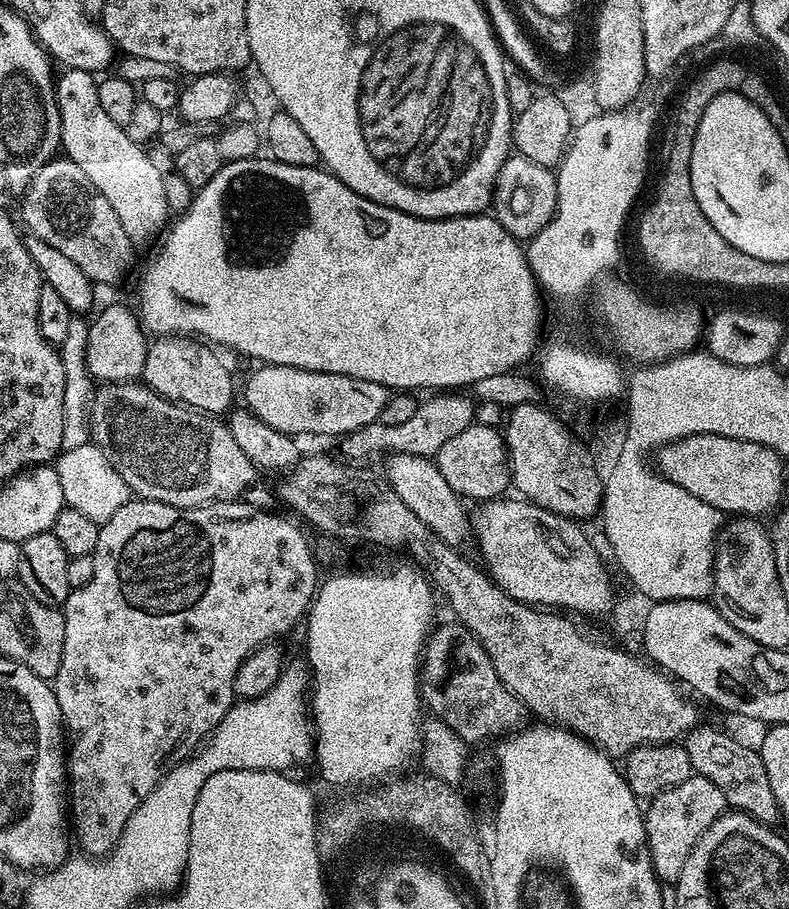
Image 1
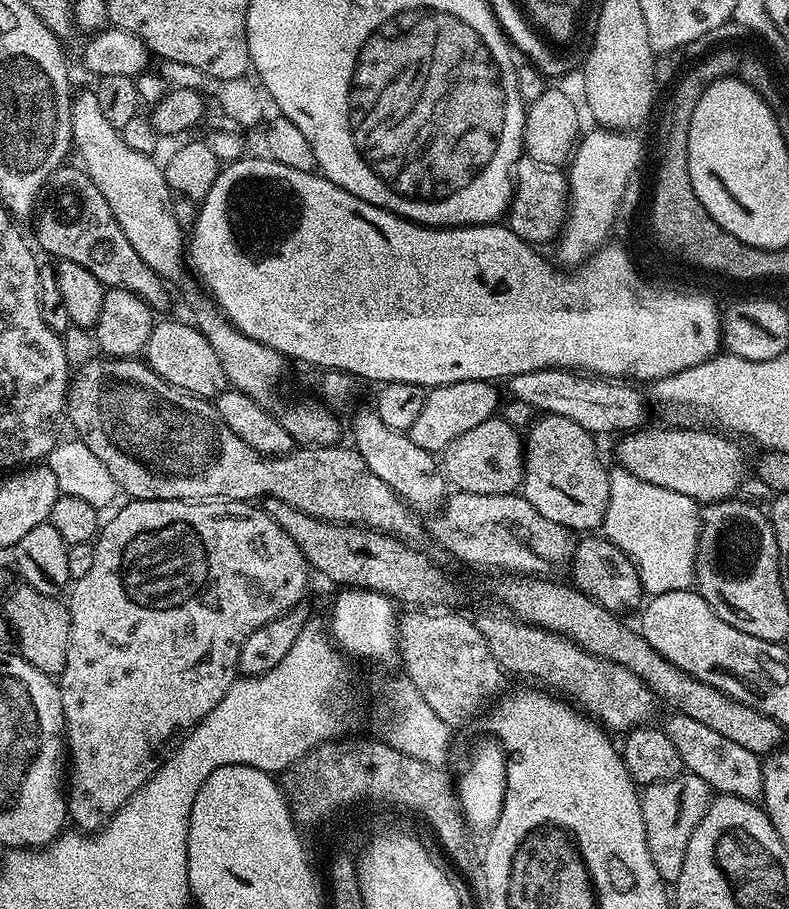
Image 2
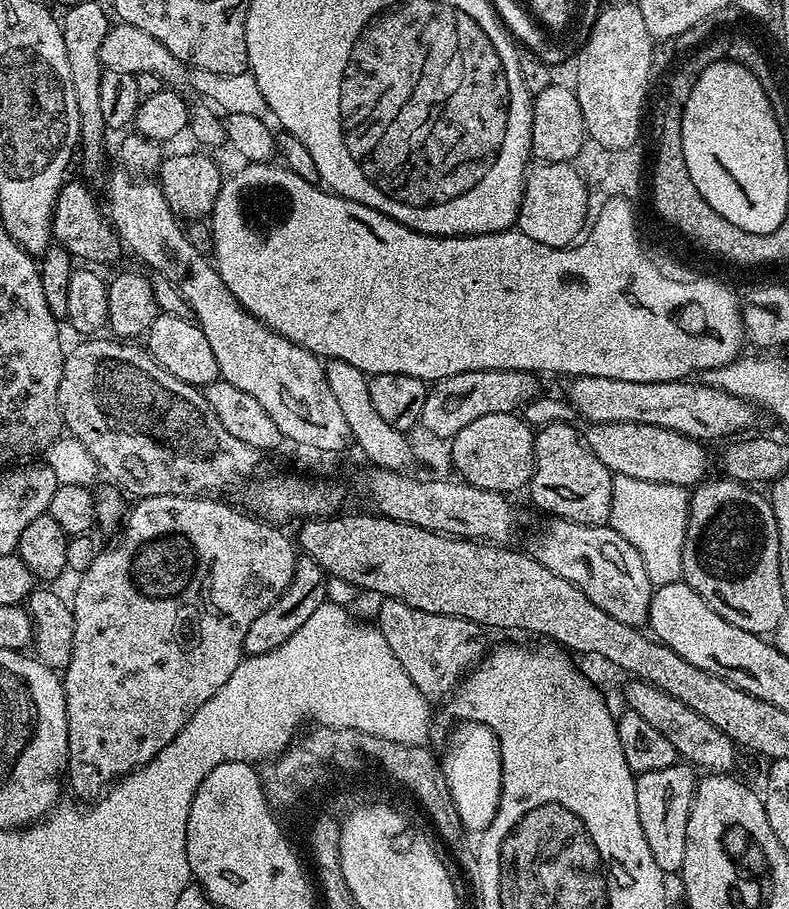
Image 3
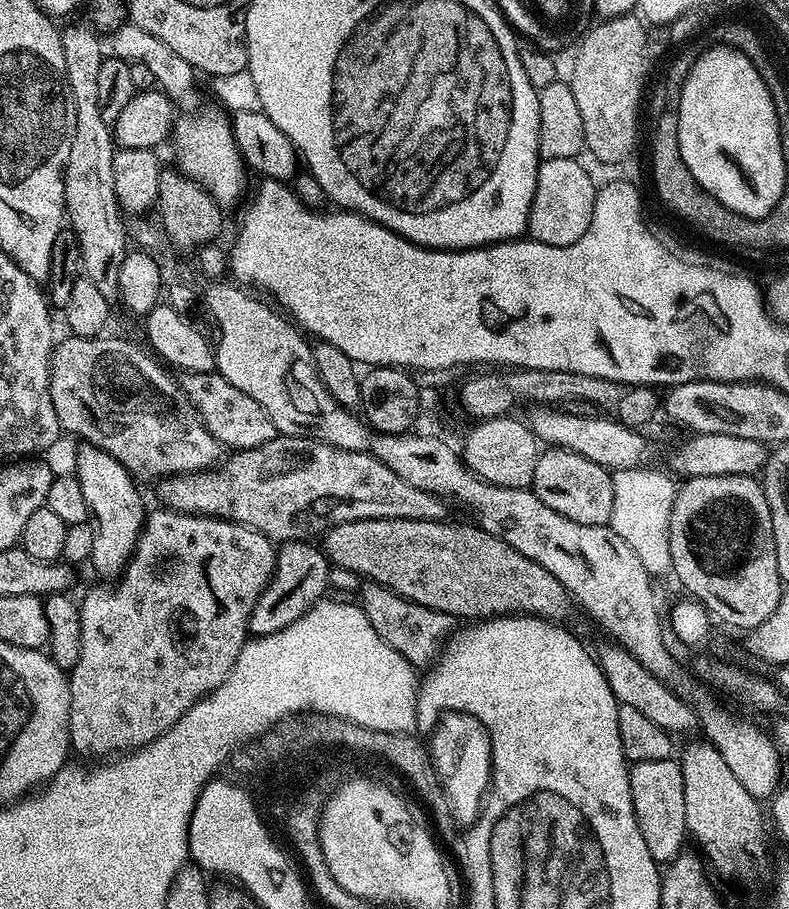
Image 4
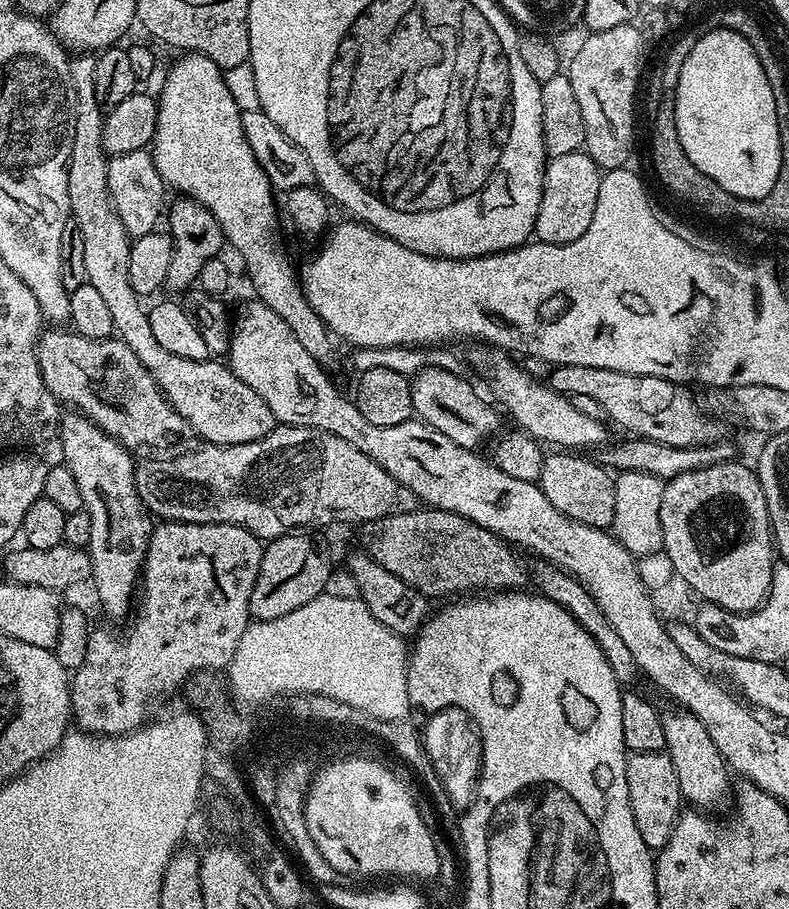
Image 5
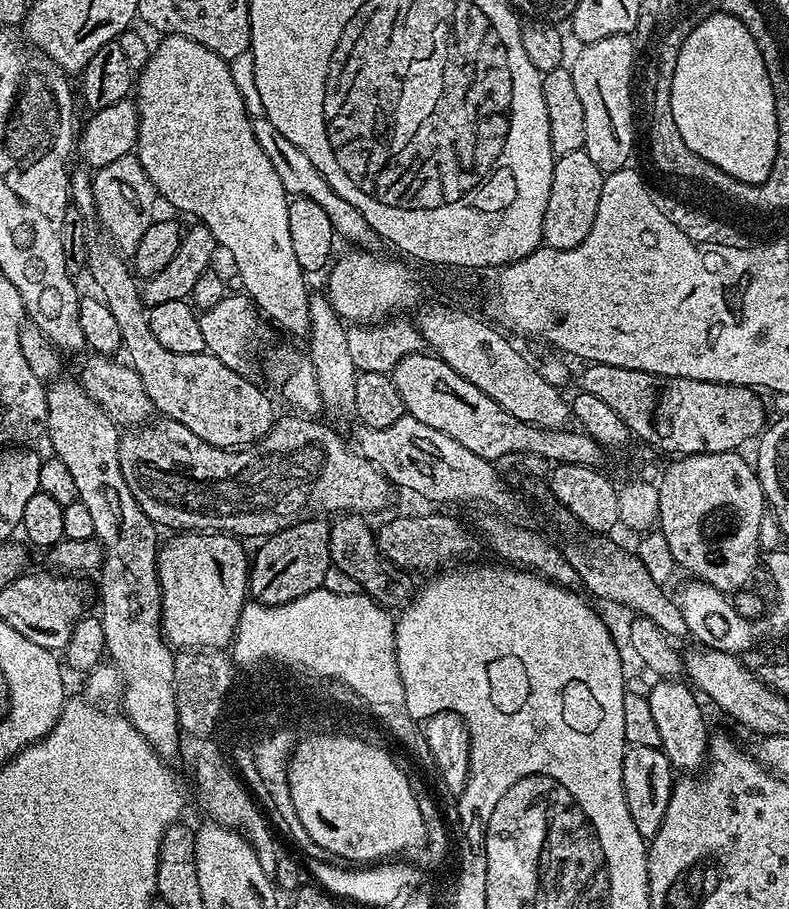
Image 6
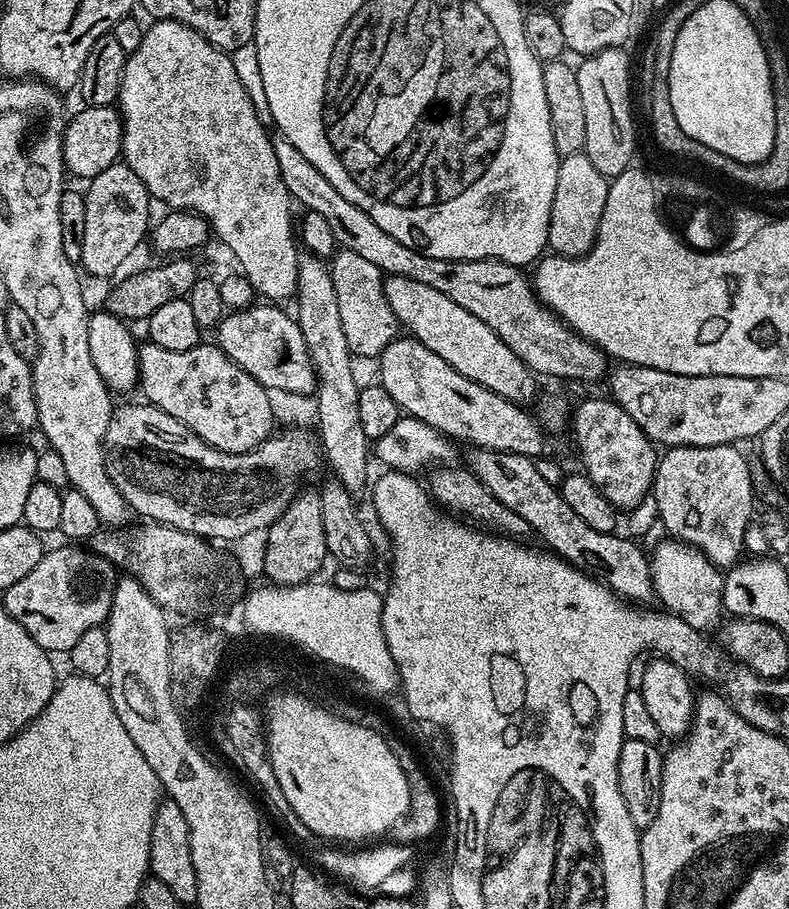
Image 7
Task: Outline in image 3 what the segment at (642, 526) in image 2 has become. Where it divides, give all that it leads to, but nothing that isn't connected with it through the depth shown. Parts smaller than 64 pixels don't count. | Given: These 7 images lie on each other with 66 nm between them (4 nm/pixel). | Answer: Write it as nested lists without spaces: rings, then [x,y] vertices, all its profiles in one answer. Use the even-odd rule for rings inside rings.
[[[613,475],[612,478],[612,515],[610,526],[642,554],[642,562],[646,566],[646,574],[650,574],[653,585],[674,583],[682,576],[682,550],[688,525],[689,493],[684,490],[666,490],[663,484],[651,484],[634,478]]]

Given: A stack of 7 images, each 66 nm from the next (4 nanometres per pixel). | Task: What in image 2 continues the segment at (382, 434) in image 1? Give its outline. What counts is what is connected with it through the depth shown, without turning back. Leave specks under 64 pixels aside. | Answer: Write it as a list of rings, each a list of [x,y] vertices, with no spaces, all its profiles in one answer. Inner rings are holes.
[[[467,380],[427,389],[426,402],[418,413],[414,426],[410,426],[406,435],[422,450],[433,454],[443,453],[447,444],[461,437],[466,430],[471,430],[497,415],[502,399],[500,400],[500,392],[496,387],[491,380]]]

